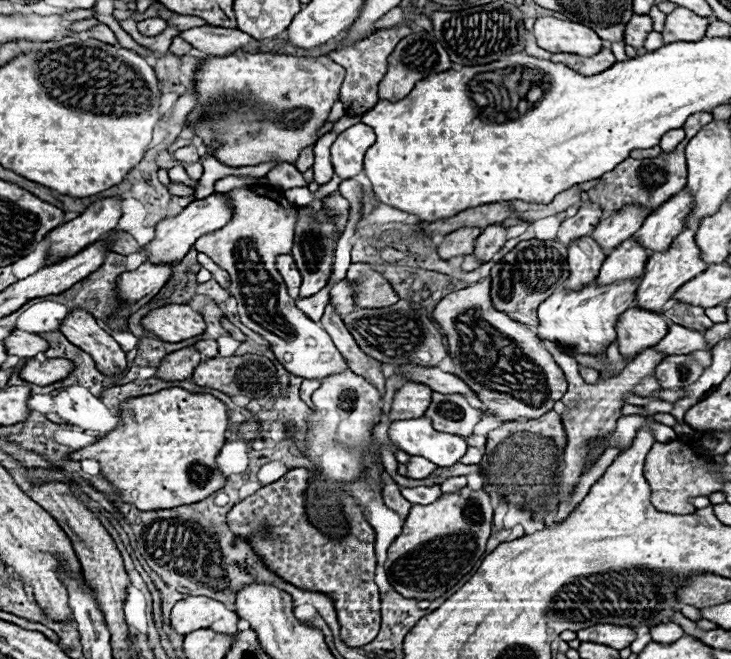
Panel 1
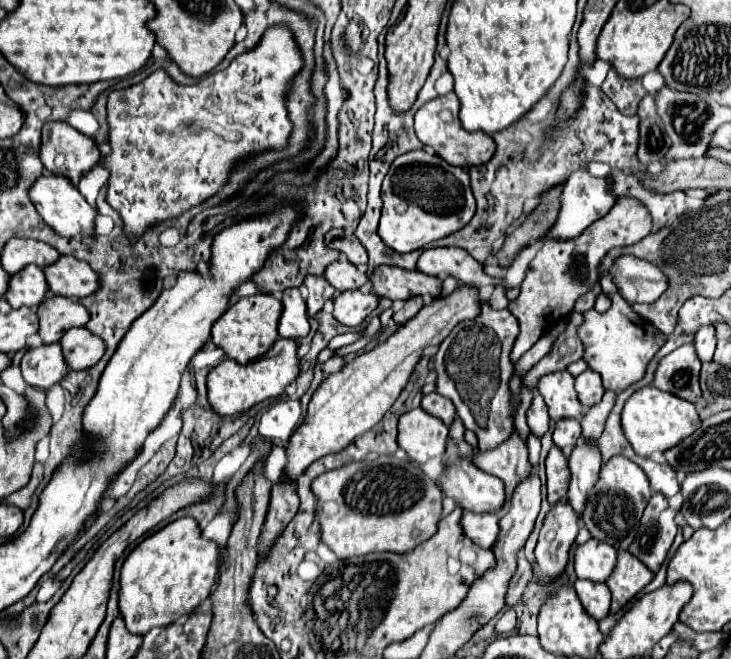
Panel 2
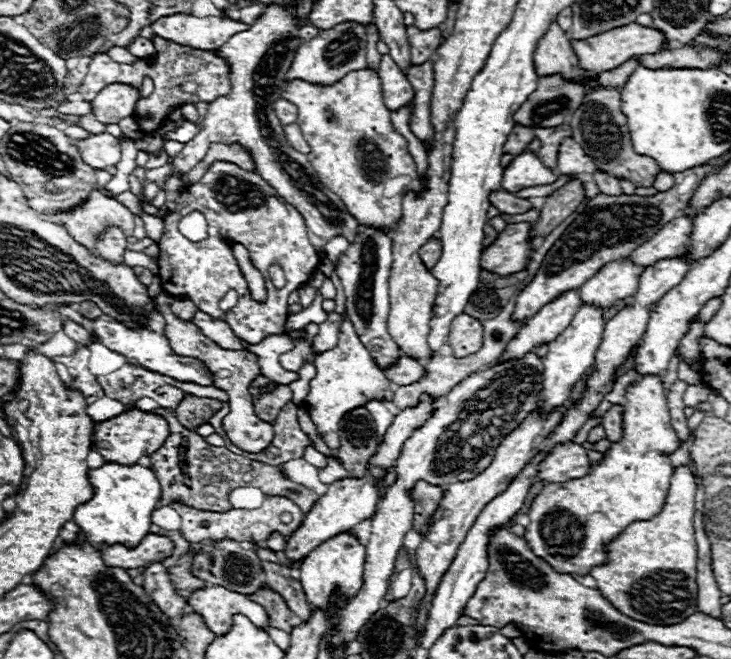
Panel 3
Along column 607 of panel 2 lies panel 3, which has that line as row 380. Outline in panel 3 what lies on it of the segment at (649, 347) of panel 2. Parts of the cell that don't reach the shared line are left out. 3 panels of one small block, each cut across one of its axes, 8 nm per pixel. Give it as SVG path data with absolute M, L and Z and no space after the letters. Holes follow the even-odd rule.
M346 320L340 328L338 346L334 350L326 350L326 354L316 356L316 378L312 378L310 392L306 396L306 410L316 424L318 434L332 450L338 448L338 420L346 412L364 406L368 400L392 400L392 396L394 392L390 390L390 380L374 366L368 350L354 332L354 326ZM286 334L272 335L264 338L264 342L260 342L260 346L248 346L250 352L258 354L258 362L260 362L260 370L262 374L278 384L289 385L297 380L297 372L284 370L280 366L280 355L289 352L294 347L294 343Z

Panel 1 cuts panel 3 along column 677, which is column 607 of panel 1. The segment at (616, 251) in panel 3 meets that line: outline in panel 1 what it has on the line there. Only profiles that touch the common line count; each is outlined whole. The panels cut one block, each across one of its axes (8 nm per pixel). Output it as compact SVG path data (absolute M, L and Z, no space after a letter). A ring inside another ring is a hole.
M694 114L694 116L690 116L686 120L686 126L684 126L686 142L682 142L682 146L678 146L678 150L674 150L670 154L664 154L659 145L648 148L648 150L632 150L630 152L632 158L626 158L610 174L604 174L602 184L598 184L596 188L590 190L590 202L600 206L604 218L610 216L612 212L622 210L622 206L628 206L628 204L642 206L648 212L660 208L664 202L668 202L668 198L672 198L674 194L678 194L680 190L686 188L686 156L684 156L684 148L702 130L702 126L706 126L708 122L712 122L712 114Z

